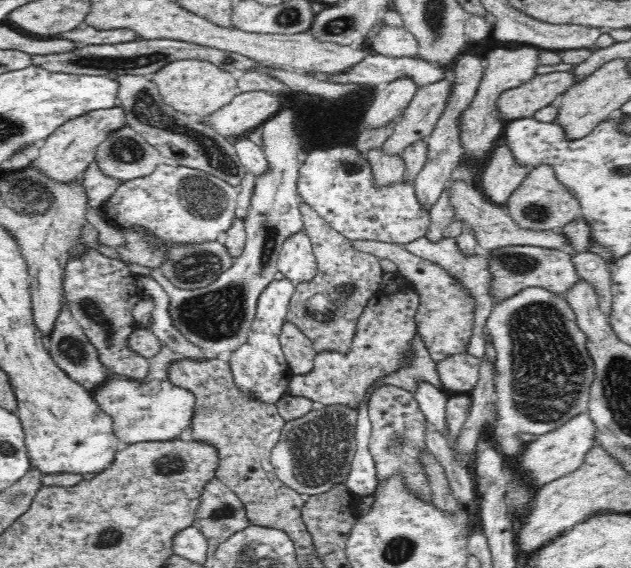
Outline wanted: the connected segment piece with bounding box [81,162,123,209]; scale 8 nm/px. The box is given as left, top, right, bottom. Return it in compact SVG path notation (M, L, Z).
M92 162L82 173L81 182L86 189L86 198L92 209L103 208L110 200L110 196L118 190L118 186L123 183L118 178L102 173L96 162Z

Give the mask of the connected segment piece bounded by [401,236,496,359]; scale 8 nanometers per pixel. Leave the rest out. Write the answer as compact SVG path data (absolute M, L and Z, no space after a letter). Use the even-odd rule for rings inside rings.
M422 237L414 240L414 242L407 242L402 244L404 249L410 251L410 253L419 256L420 258L429 260L434 264L446 269L452 277L456 277L475 300L474 310L474 322L472 322L472 336L470 336L470 342L468 342L468 348L466 352L479 359L484 358L484 332L486 330L485 324L487 323L489 314L492 312L492 308L495 307L495 300L490 295L490 284L492 284L492 273L488 269L488 260L490 260L490 251L479 251L473 255L464 255L456 243L456 239L452 237L442 237L437 241L430 241L428 237Z

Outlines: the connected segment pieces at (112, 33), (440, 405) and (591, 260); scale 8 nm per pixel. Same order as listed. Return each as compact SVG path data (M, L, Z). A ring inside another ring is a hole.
M86 26L82 30L70 30L70 32L64 32L56 37L74 41L79 46L120 44L140 39L140 35L132 30L124 28L118 28L118 30L97 30L92 26Z
M418 382L418 388L413 393L418 401L420 410L425 414L425 419L432 428L445 436L448 446L452 449L456 446L456 437L450 435L446 425L446 403L448 393L432 386L428 382Z
M587 250L574 254L572 260L580 280L584 279L594 285L601 311L610 316L612 312L611 272L604 257Z

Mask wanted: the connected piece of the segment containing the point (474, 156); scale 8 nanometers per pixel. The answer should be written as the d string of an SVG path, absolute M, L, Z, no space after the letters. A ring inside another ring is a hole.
M527 44L516 48L516 50L496 48L496 50L484 52L485 68L476 97L472 103L466 106L466 110L460 116L460 140L462 140L466 161L478 166L481 162L489 160L490 152L501 142L498 140L498 136L502 134L502 128L504 128L504 124L498 116L495 103L498 102L501 93L523 86L537 75L536 69L541 66L539 60L540 52L541 49L539 47Z

